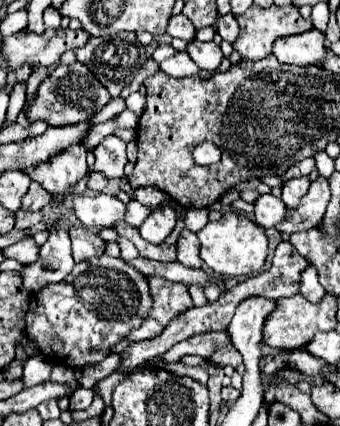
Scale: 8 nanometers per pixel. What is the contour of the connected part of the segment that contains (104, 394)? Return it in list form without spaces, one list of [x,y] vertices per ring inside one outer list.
[[[125,370],[113,372],[111,376],[107,376],[107,378],[103,378],[103,380],[99,380],[99,382],[95,384],[95,394],[101,396],[101,400],[105,402],[105,408],[111,406],[111,390],[113,390],[113,388],[119,384],[119,380],[123,380],[127,374],[129,374],[129,372],[125,372]]]

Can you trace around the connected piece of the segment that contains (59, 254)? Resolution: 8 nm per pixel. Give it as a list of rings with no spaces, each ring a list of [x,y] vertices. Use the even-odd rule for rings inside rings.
[[[53,226],[47,242],[41,246],[39,260],[23,268],[23,284],[29,292],[37,292],[51,282],[61,282],[73,270],[73,264],[67,230]]]

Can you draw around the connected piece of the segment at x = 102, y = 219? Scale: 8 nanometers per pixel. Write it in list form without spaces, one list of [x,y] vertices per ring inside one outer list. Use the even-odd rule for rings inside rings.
[[[73,196],[75,216],[89,228],[107,228],[113,222],[125,218],[125,204],[115,196]]]

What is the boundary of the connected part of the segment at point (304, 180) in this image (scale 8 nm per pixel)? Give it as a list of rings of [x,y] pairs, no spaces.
[[[299,176],[299,178],[293,178],[293,180],[285,182],[283,184],[283,196],[281,196],[285,206],[287,208],[295,208],[299,204],[301,196],[305,196],[309,184],[311,184],[311,180],[307,176]]]

